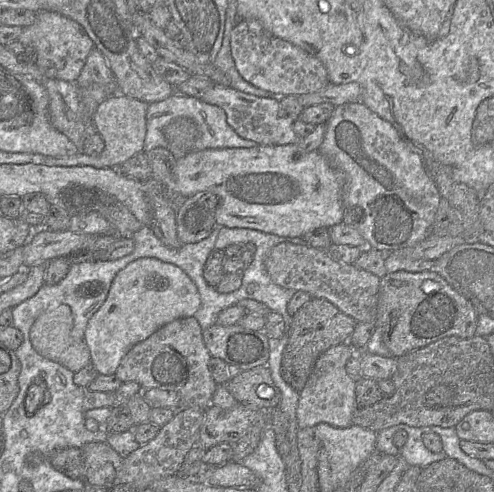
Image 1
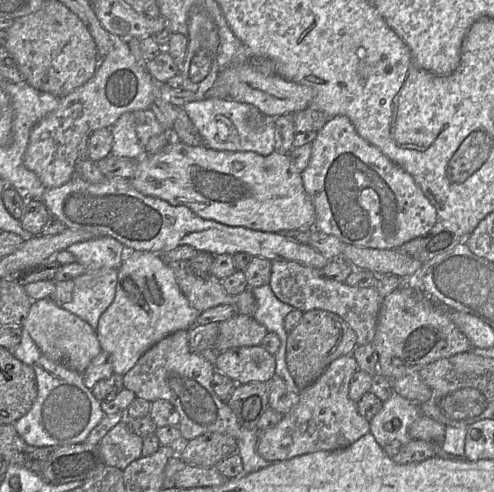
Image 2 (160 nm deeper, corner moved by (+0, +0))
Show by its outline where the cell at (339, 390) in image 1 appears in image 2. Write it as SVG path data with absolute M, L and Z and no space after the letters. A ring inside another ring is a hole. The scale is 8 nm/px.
M352 354L341 356L332 361L319 378L299 393L299 401L284 415L283 419L268 430L259 430L257 452L265 460L273 463L290 460L294 457L318 452L345 448L370 432L367 419L358 413L357 403L349 397L349 385L358 365Z

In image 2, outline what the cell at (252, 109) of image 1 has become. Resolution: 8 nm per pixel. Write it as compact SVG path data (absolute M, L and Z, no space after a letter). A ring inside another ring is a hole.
M115 38L112 50L100 60L93 77L61 98L59 106L34 125L24 154L25 167L36 174L45 188L62 186L76 175L76 159L84 135L91 135L102 128L111 128L125 112L149 109L156 97L182 107L186 103L207 98L225 99L227 95L224 88L216 86L216 83L201 95L185 89L172 89L165 83L157 82L136 61L127 42Z

